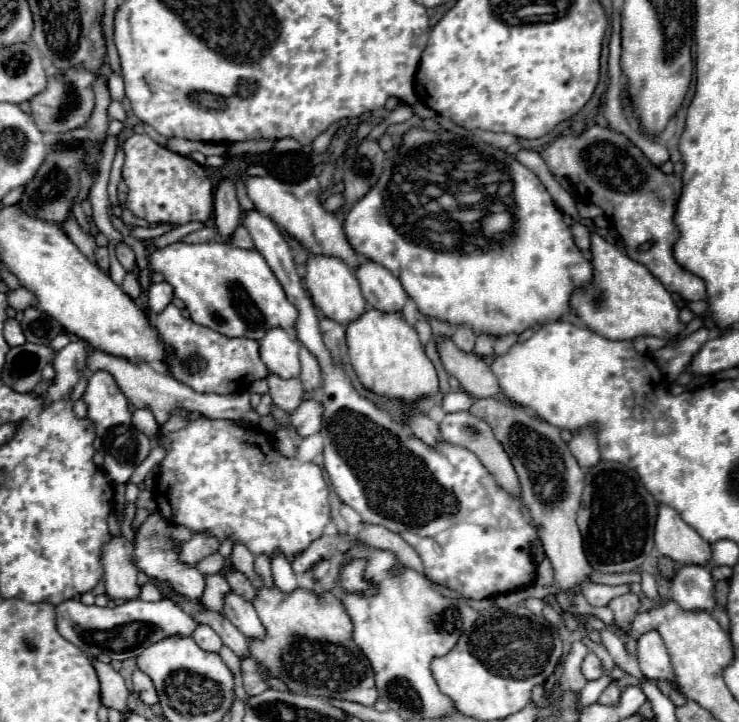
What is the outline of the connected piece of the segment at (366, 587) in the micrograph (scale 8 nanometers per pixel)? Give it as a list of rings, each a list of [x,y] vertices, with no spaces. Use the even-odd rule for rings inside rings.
[[[357,559],[349,565],[345,565],[345,569],[339,571],[339,577],[337,577],[337,585],[345,591],[351,591],[351,593],[361,593],[361,595],[373,595],[377,591],[377,585],[369,583],[363,579],[363,569],[365,569],[365,561],[363,559]]]

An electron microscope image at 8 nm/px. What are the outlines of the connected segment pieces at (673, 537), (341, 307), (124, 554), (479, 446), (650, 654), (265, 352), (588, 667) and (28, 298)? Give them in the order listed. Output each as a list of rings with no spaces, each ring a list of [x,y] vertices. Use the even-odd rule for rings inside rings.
[[[663,503],[659,505],[659,515],[655,521],[655,545],[661,555],[681,565],[709,565],[711,559],[711,545],[707,545],[673,507]]]
[[[309,255],[307,263],[305,263],[303,283],[305,283],[305,289],[309,291],[313,303],[321,309],[321,313],[343,325],[355,321],[367,309],[367,303],[361,295],[361,287],[355,277],[355,271],[351,267],[347,267],[347,263],[343,263],[343,259],[339,259],[339,257]]]
[[[111,535],[101,547],[101,565],[105,591],[111,599],[135,599],[141,587],[137,585],[137,569],[131,561],[133,545],[123,535]]]
[[[467,411],[449,413],[449,415],[445,415],[443,421],[439,423],[439,433],[441,433],[441,439],[443,439],[443,441],[453,443],[453,445],[461,445],[461,447],[467,447],[469,451],[473,451],[473,453],[481,459],[481,463],[489,469],[489,473],[495,477],[495,481],[497,481],[505,491],[509,491],[513,497],[519,497],[519,495],[521,495],[521,485],[519,485],[519,479],[517,479],[517,475],[515,475],[515,469],[513,469],[513,465],[511,465],[507,453],[503,451],[501,443],[495,439],[491,427],[489,427],[483,419],[479,419],[479,417],[475,417],[475,415],[467,413]]]
[[[649,631],[639,637],[637,641],[637,659],[641,673],[647,679],[655,681],[669,681],[671,685],[677,687],[675,683],[675,673],[671,671],[671,661],[665,649],[665,643],[657,631]]]
[[[273,327],[259,341],[261,361],[267,365],[269,373],[275,373],[283,379],[299,375],[299,349],[301,343],[287,329]]]
[[[587,653],[587,659],[583,659],[581,671],[583,671],[583,675],[585,675],[587,681],[595,681],[595,679],[599,679],[599,677],[603,675],[603,671],[601,671],[601,661],[597,659],[595,653]]]
[[[15,289],[15,291],[9,291],[7,293],[7,303],[15,311],[23,311],[23,309],[35,305],[35,295],[29,293],[27,289]]]

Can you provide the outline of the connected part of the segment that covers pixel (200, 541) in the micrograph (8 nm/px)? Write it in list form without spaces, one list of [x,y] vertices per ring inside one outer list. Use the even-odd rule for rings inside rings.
[[[193,533],[191,539],[187,543],[183,543],[181,547],[181,561],[195,565],[201,559],[205,559],[207,555],[211,555],[213,551],[219,549],[219,539],[207,533]]]

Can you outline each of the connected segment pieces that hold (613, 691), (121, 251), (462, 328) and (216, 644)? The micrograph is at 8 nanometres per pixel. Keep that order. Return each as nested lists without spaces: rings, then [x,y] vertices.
[[[611,681],[609,687],[599,695],[597,703],[601,703],[601,705],[615,705],[615,703],[619,703],[619,697],[621,697],[621,687],[619,687],[617,681]]]
[[[117,243],[117,245],[115,245],[115,251],[117,251],[119,263],[121,263],[127,271],[131,271],[131,269],[135,267],[135,255],[133,255],[131,247],[127,247],[125,243]]]
[[[457,325],[455,333],[453,333],[451,337],[453,337],[455,345],[457,345],[461,351],[473,351],[477,335],[475,335],[475,331],[473,331],[471,327],[467,327],[467,325]]]
[[[199,625],[199,627],[193,631],[193,639],[195,639],[195,643],[197,643],[201,649],[205,649],[205,651],[219,651],[219,649],[223,647],[219,635],[217,635],[211,627],[207,627],[207,625]]]

